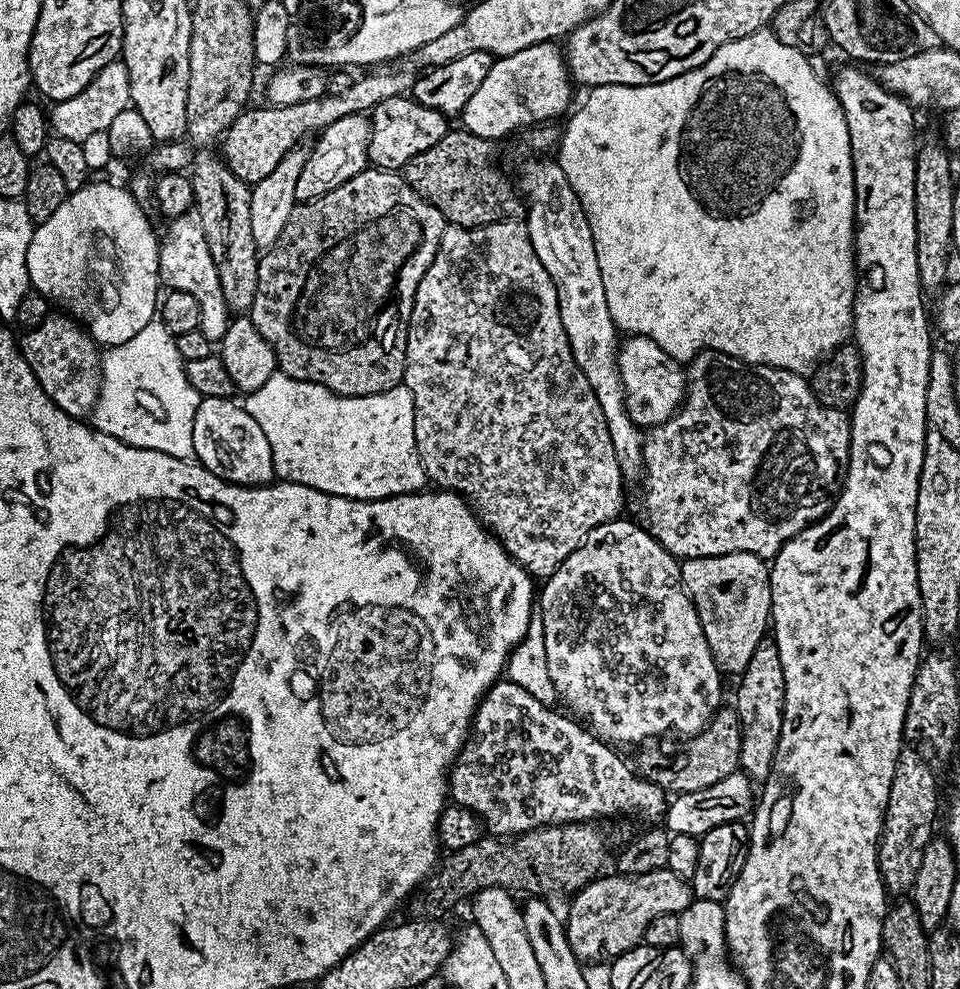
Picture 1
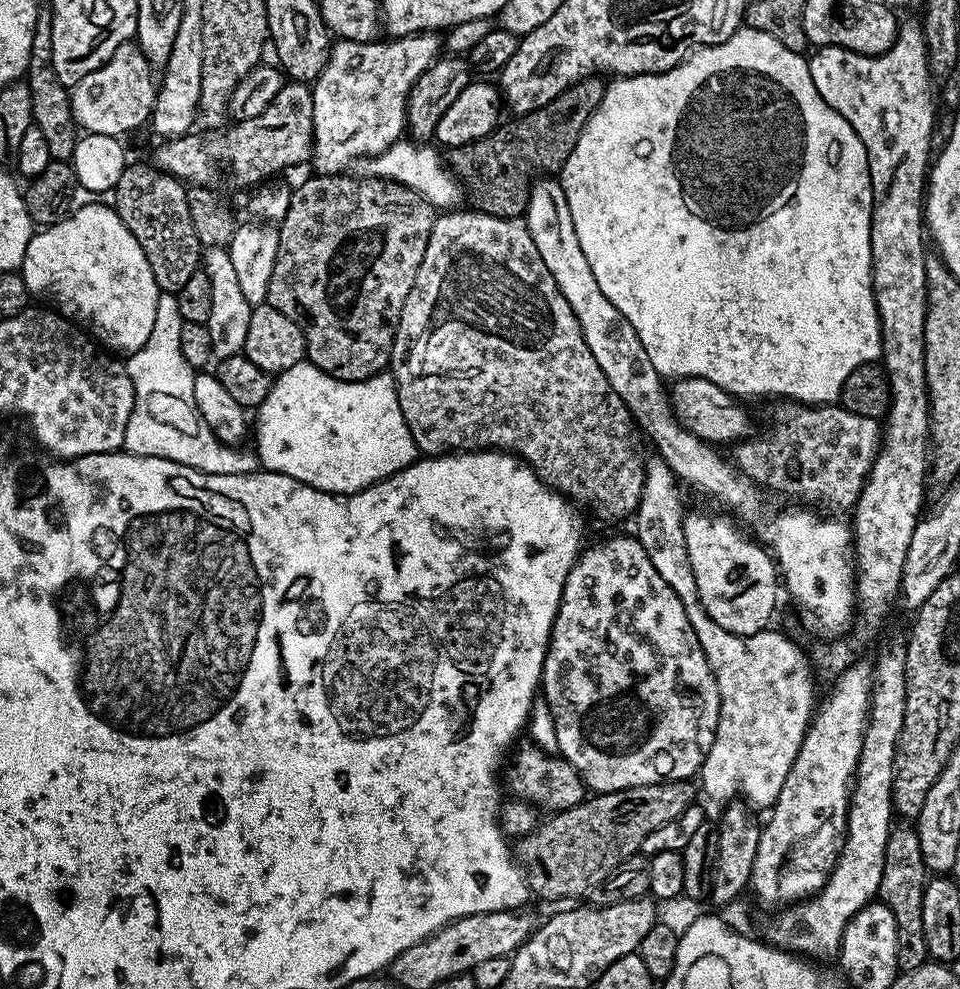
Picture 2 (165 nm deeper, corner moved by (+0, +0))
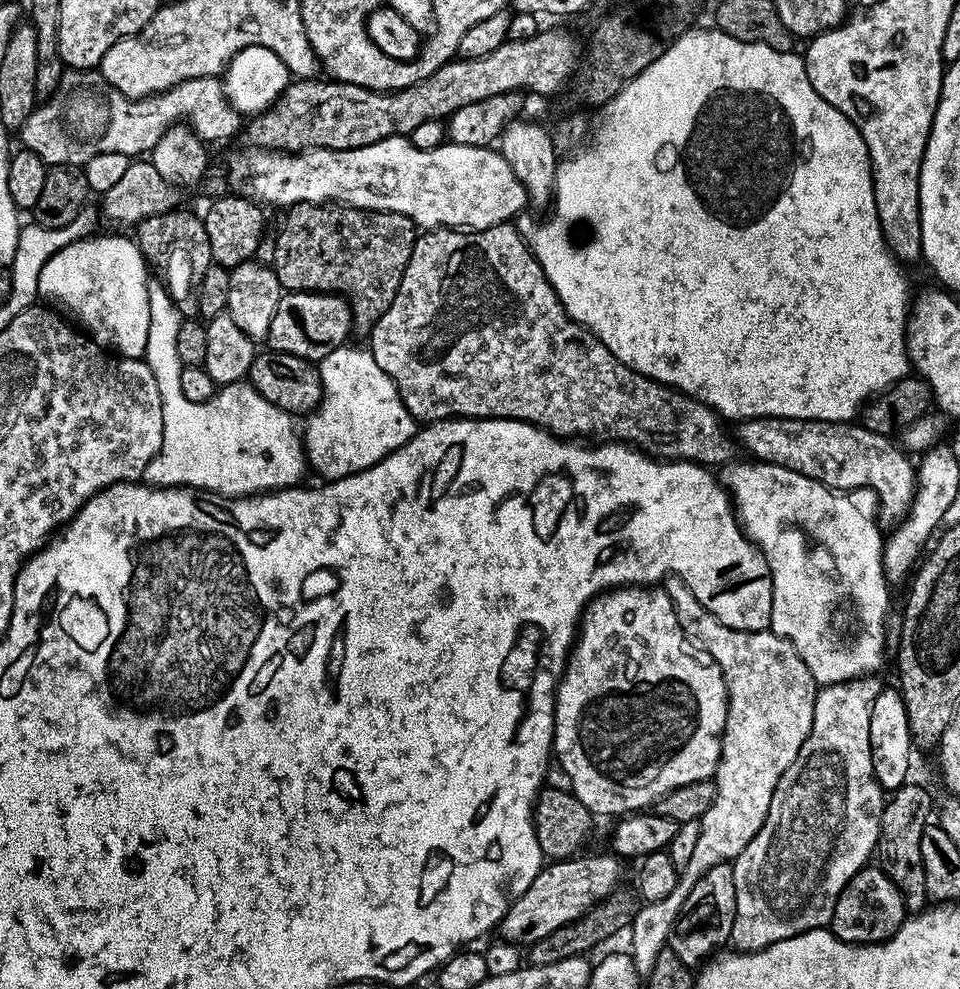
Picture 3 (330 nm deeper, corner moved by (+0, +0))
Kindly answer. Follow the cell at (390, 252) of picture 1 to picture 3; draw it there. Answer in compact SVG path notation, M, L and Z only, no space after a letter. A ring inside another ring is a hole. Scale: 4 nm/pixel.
M294 204L283 213L284 225L274 236L274 254L270 266L276 272L281 289L289 292L335 292L352 307L355 331L371 333L372 327L390 310L402 274L416 245L418 225L406 214L379 212L369 208L350 208L347 204Z

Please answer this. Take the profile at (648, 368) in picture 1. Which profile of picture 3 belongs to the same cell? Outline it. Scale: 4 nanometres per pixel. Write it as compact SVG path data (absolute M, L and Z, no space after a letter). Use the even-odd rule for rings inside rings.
M763 416L739 421L734 436L739 447L749 452L761 464L777 464L786 470L794 470L811 480L817 480L828 488L835 488L841 494L851 493L851 488L873 488L880 499L880 508L891 522L899 522L908 515L912 507L912 495L916 493L916 468L910 461L909 453L899 443L882 434L866 430L859 422L826 422L825 420L795 420Z

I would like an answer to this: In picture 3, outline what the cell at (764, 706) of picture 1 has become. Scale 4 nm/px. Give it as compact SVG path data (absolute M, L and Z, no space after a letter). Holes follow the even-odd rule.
M731 863L719 864L708 870L691 888L674 922L667 947L672 948L674 954L678 954L682 962L686 962L688 968L695 969L703 965L713 954L719 953L731 941L731 926L735 917L733 868Z

